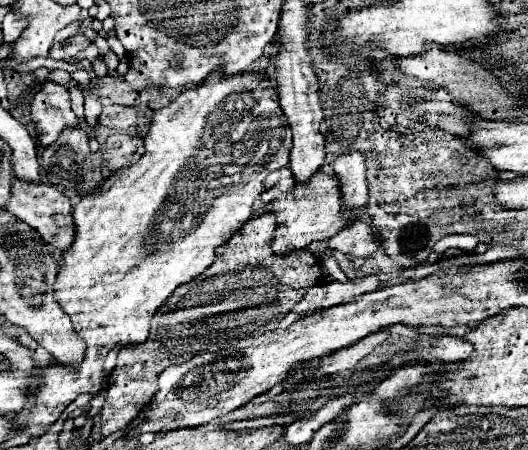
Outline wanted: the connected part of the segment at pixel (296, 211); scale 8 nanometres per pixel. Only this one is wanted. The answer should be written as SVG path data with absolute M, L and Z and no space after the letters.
M319 170L311 178L309 184L295 186L293 192L283 194L281 198L275 198L273 202L259 208L257 212L273 212L277 216L279 226L277 226L273 242L271 242L271 248L273 248L275 254L283 254L287 246L293 248L293 250L301 250L313 240L327 242L337 232L341 232L345 226L349 226L349 220L343 218L345 206L343 206L343 200L341 200L339 178L335 174L327 174L323 170Z

